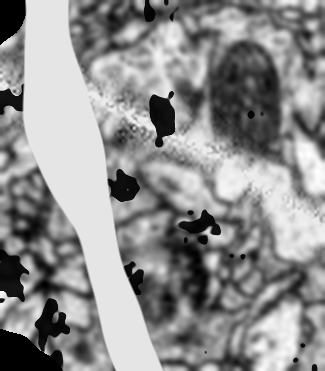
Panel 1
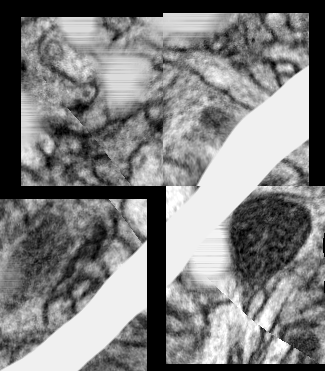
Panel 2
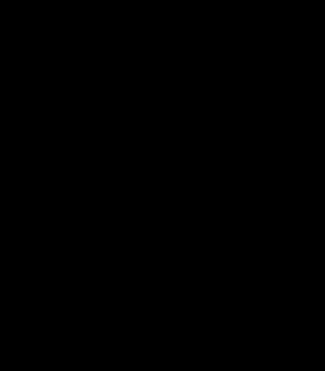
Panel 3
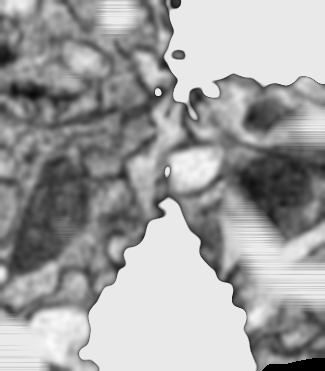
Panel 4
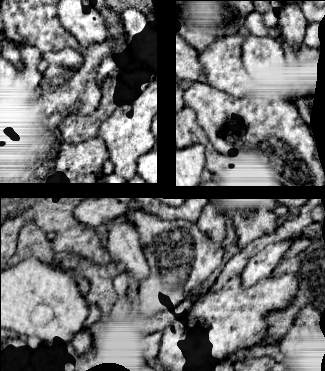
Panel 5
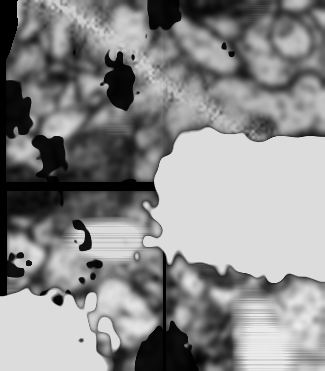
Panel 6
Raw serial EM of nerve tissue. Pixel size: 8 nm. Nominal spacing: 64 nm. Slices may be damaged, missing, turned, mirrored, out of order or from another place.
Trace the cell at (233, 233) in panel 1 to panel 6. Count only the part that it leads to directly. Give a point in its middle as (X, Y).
(182, 272)

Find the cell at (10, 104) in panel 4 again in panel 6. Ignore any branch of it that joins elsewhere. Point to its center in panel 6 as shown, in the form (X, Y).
(69, 97)

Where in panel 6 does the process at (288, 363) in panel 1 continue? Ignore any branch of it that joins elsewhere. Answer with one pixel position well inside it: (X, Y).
(113, 311)

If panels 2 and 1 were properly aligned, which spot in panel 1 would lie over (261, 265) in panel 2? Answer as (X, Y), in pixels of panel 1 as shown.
(267, 122)

